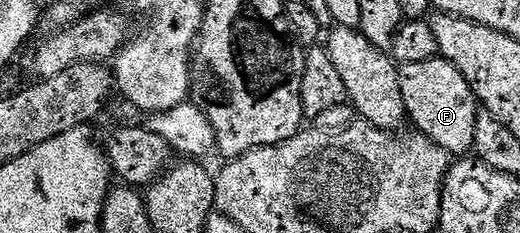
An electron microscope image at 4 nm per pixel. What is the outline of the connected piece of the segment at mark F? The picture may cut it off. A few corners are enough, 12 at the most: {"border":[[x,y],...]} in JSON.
{"border":[[439,56],[402,71],[406,117],[447,156],[470,155],[477,103]]}

